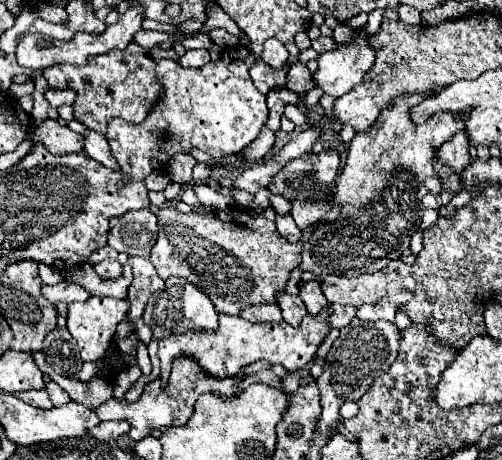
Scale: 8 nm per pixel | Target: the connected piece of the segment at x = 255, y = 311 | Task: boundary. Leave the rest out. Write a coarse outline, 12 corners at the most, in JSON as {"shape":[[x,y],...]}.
{"shape":[[250,305],[240,313],[250,323],[280,323],[278,305]]}

